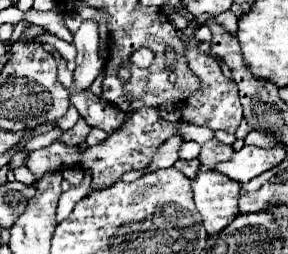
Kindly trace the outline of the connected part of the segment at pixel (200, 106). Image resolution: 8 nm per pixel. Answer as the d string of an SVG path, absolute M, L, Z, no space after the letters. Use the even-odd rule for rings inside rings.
M190 37L185 40L186 44L186 62L188 62L188 68L204 82L202 90L198 90L198 94L192 94L192 98L188 98L188 102L182 104L180 108L180 114L182 114L182 120L184 122L190 122L190 124L196 124L196 126L206 126L210 130L224 130L224 132L230 132L234 134L236 128L240 126L242 122L242 106L240 106L240 98L238 98L238 90L236 90L236 84L232 80L228 80L222 72L220 72L220 66L218 62L210 56L210 54L202 54L198 50L200 42L194 37Z

